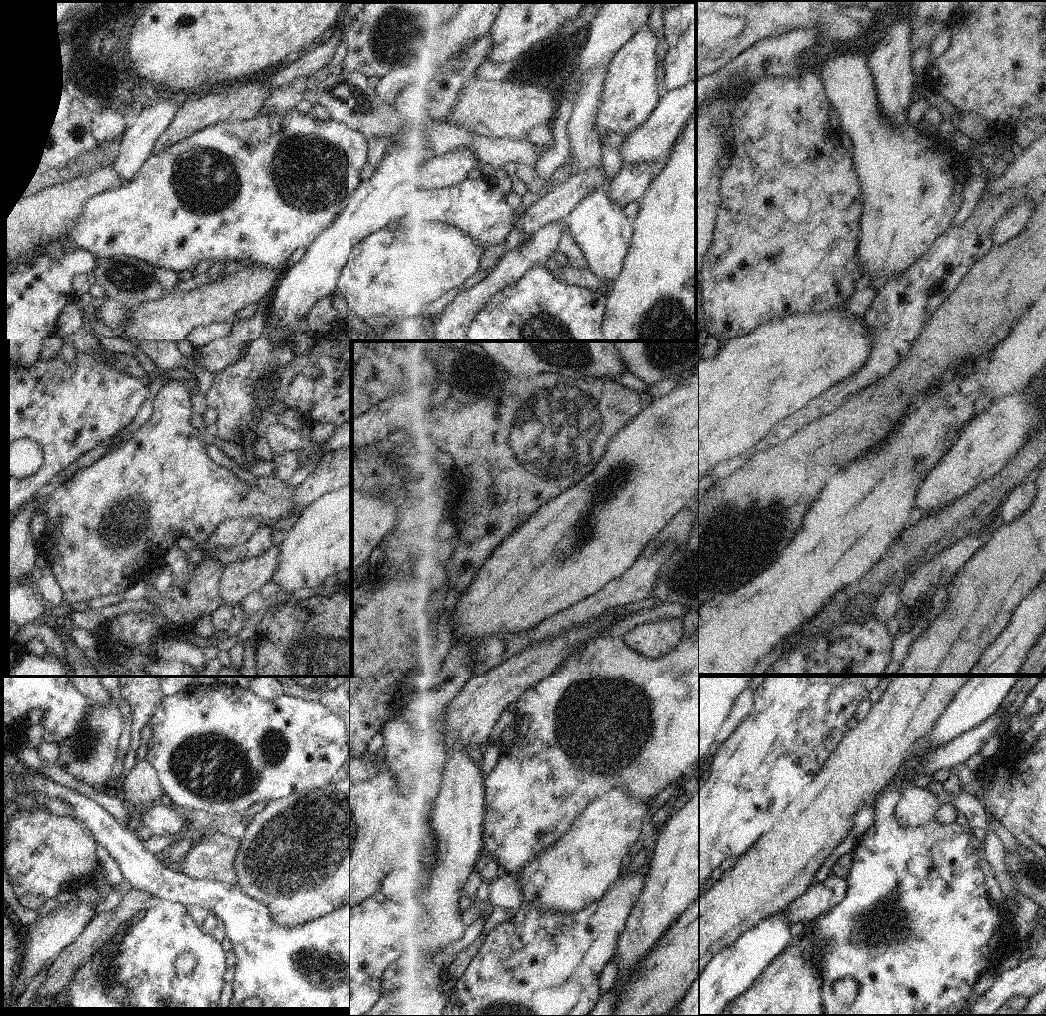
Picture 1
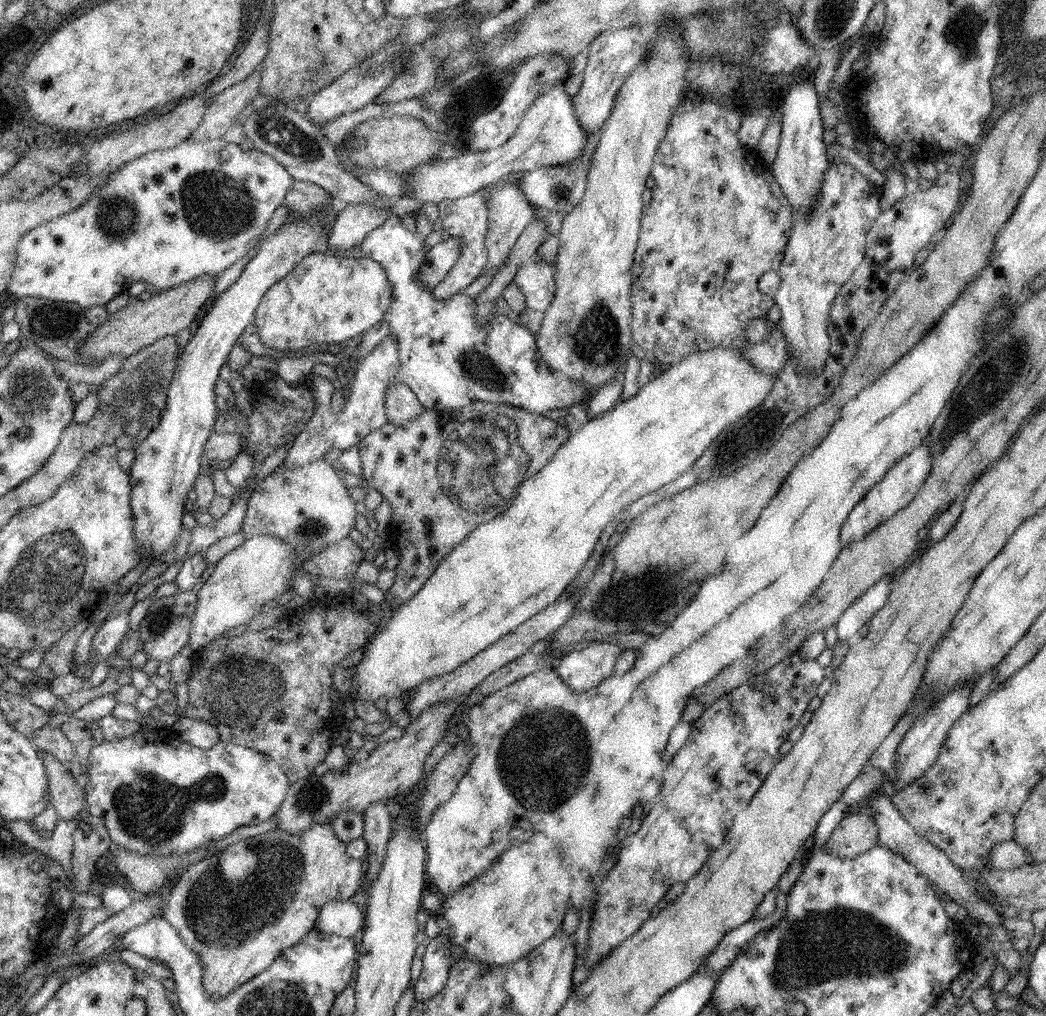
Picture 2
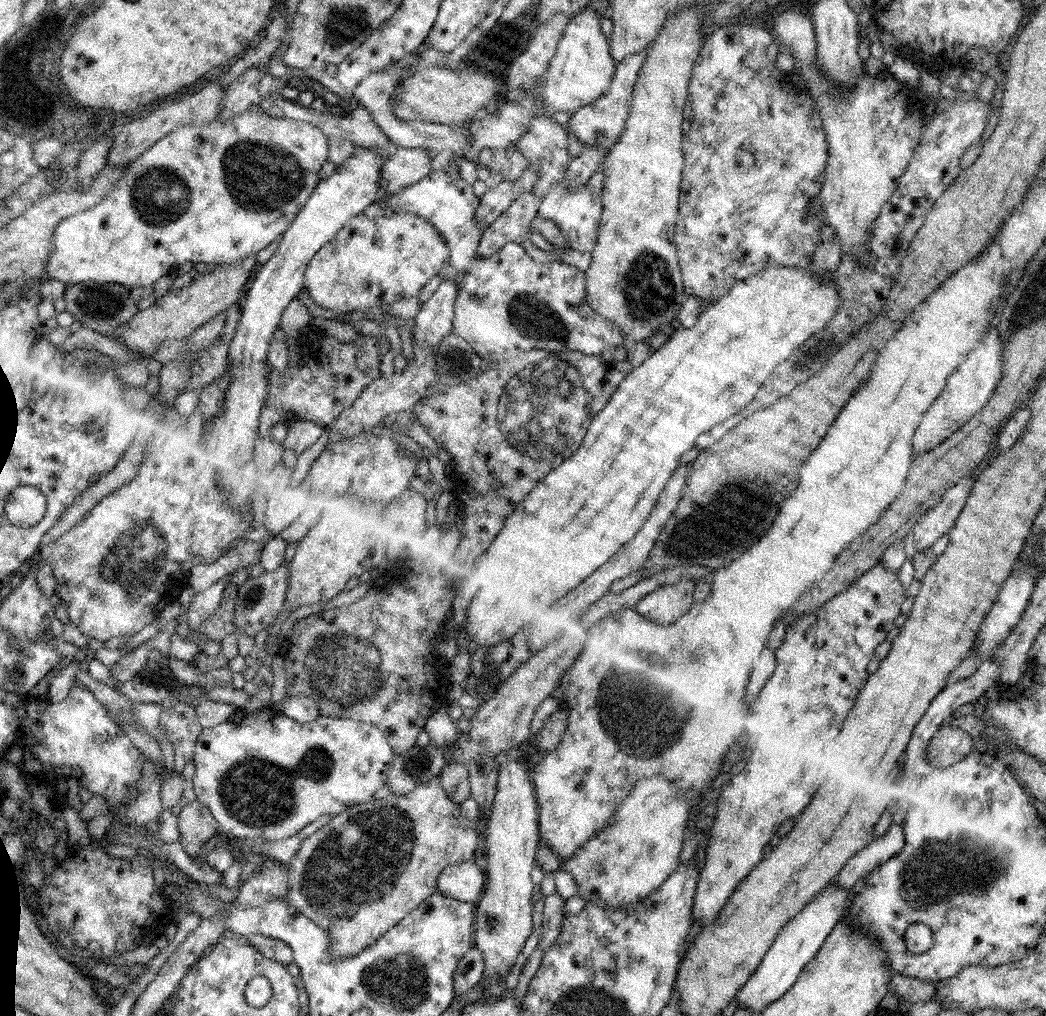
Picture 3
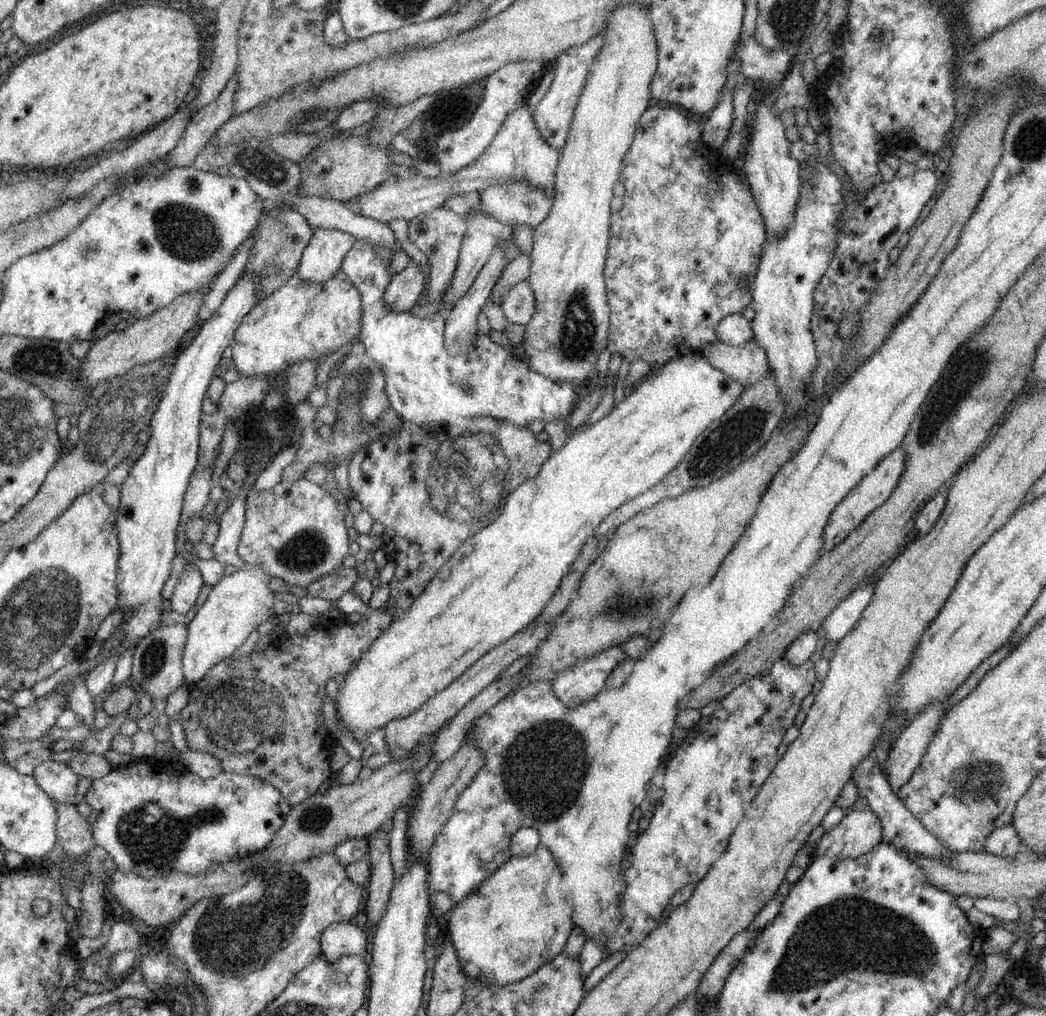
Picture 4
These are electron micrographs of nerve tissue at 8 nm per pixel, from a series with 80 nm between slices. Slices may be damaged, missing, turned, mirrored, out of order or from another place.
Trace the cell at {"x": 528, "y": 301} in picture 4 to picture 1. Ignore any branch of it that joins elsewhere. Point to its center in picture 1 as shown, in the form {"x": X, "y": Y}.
{"x": 602, "y": 231}

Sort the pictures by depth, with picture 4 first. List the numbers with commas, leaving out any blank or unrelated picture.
4, 2, 3, 1

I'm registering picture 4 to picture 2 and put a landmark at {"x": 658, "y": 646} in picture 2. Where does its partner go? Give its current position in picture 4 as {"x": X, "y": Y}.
{"x": 652, "y": 649}

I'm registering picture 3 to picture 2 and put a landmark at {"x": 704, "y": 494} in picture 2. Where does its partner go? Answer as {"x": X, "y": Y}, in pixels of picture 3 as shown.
{"x": 769, "y": 423}

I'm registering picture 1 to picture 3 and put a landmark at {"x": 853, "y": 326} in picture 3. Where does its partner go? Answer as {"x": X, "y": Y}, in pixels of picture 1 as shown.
{"x": 871, "y": 381}

